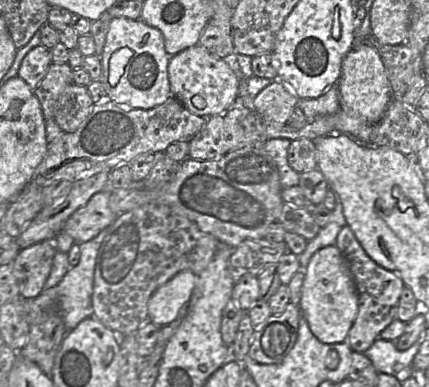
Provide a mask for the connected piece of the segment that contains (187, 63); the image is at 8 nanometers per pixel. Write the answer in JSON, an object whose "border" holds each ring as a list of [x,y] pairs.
{"border":[[[199,43],[170,57],[168,78],[172,95],[191,113],[203,118],[226,112],[238,97],[239,77],[224,59],[216,57]]]}

